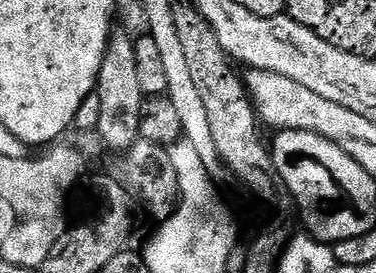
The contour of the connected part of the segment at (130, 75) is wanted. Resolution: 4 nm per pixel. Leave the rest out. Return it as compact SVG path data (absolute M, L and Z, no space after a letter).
M110 33L109 43L105 48L103 64L99 68L97 77L96 92L100 99L99 122L96 128L96 137L101 137L101 142L112 152L126 150L133 142L139 138L139 116L141 115L141 104L143 95L139 88L139 75L135 65L135 38L134 35Z

